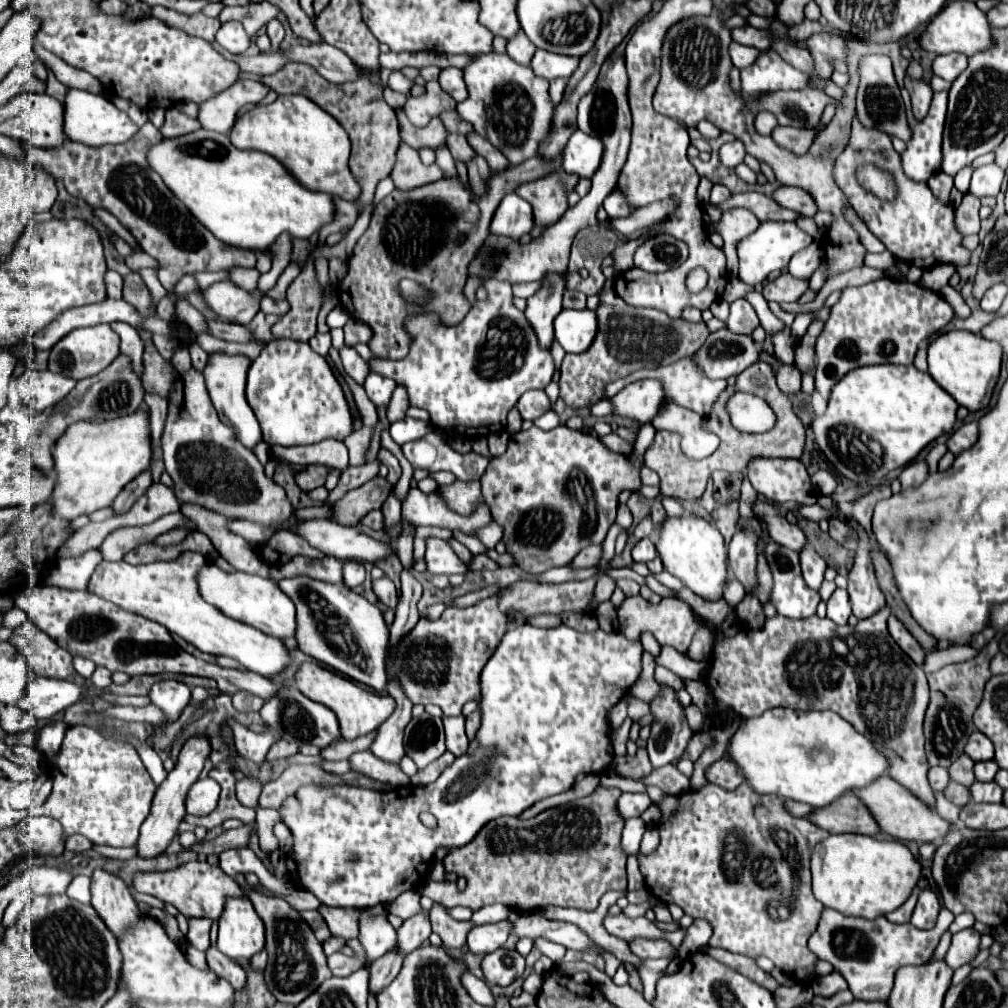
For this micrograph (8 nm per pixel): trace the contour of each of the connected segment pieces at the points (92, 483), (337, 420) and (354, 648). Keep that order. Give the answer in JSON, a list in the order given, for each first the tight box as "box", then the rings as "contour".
[{"box":[51,408,151,520],"contour":[[[139,408],[133,414],[99,424],[71,424],[65,436],[59,438],[59,444],[55,444],[53,460],[57,470],[57,486],[51,496],[55,518],[75,520],[77,516],[111,506],[123,486],[151,466],[149,414]]]},{"box":[247,340,353,446],"contour":[[[271,340],[249,366],[247,402],[253,408],[267,444],[297,446],[325,438],[345,440],[353,432],[353,414],[327,360],[307,342]]]},{"box":[279,576,389,692],"contour":[[[307,576],[279,580],[279,588],[297,608],[295,640],[301,652],[377,692],[385,690],[389,626],[375,604],[367,602],[361,594],[355,594],[345,584],[317,582]]]}]

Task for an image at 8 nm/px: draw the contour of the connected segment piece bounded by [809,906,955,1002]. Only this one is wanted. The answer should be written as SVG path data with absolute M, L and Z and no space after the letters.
M943 906L935 928L917 930L911 924L891 924L883 916L877 920L845 918L841 912L825 908L817 932L809 938L809 948L819 960L831 962L833 968L841 972L855 998L885 1002L893 990L895 972L901 966L925 964L933 956L941 934L949 928L953 918L955 916Z

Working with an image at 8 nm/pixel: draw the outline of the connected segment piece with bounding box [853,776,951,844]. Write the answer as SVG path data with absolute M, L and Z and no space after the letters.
M879 776L865 788L853 788L853 794L859 796L863 804L867 804L867 810L871 816L875 816L877 826L881 832L889 834L891 838L897 840L915 840L915 842L937 842L937 838L943 838L951 826L939 818L935 810L931 810L927 804L923 804L919 798L911 796L901 784L891 780L889 776Z

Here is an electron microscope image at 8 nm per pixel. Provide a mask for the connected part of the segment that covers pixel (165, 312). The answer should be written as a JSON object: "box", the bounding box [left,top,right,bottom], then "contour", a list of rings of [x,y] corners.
{"box":[157,296,175,320],"contour":[[[163,296],[157,306],[157,316],[163,320],[175,320],[175,304],[169,296]]]}

